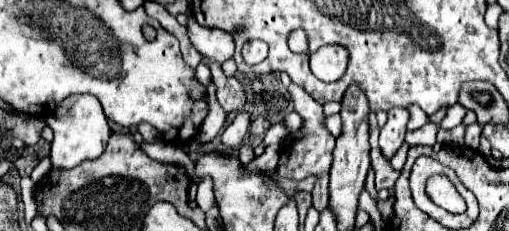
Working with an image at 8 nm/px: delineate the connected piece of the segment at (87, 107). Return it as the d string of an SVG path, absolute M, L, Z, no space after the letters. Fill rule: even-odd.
M73 94L65 98L53 114L49 114L47 124L53 128L55 138L51 142L51 166L53 170L71 170L85 160L95 160L103 154L107 138L113 136L109 120L105 118L101 102L91 94Z

